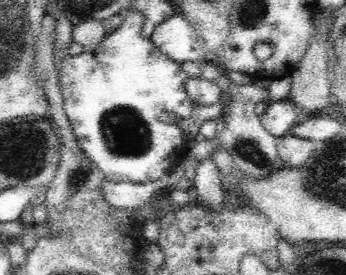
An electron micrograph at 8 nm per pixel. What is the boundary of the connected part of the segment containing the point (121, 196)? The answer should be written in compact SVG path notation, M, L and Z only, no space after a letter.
M163 179L146 183L116 183L106 180L103 183L103 196L116 210L130 212L140 210L144 205L149 203L152 195L160 187L165 186L166 183Z

